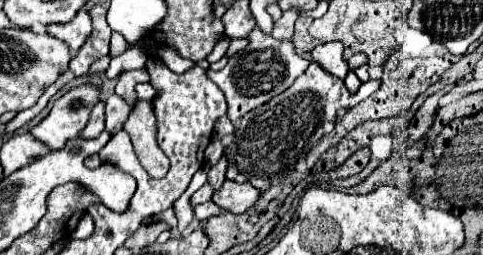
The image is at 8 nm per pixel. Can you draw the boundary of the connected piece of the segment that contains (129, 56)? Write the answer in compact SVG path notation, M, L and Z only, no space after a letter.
M132 47L123 54L112 57L109 67L106 70L106 77L109 79L114 79L118 77L122 71L131 71L138 68L145 67L148 59L148 54L146 55L142 50L137 47Z

